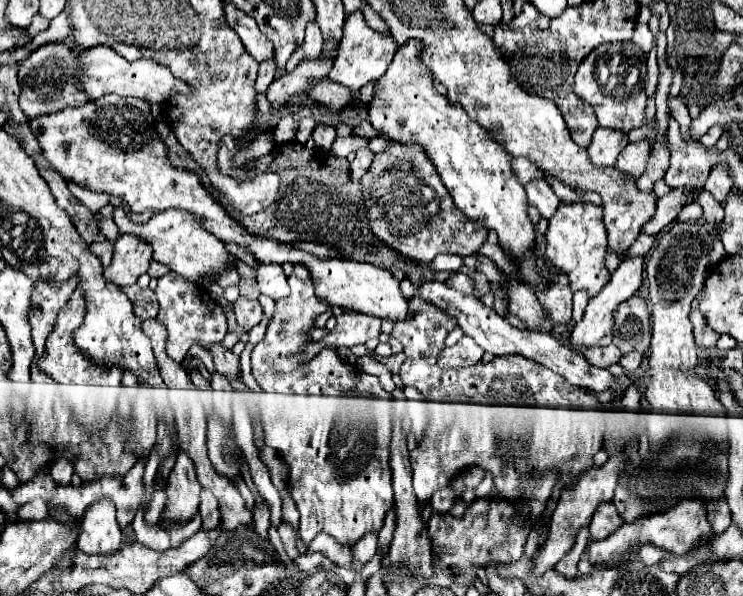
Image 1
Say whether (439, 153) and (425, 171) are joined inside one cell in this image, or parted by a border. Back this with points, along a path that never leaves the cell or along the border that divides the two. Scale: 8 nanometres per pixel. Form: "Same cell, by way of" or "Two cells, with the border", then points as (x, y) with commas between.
Two cells, with the border (388, 139), (396, 140), (403, 144), (419, 143), (431, 159), (431, 162), (436, 166), (440, 177)

